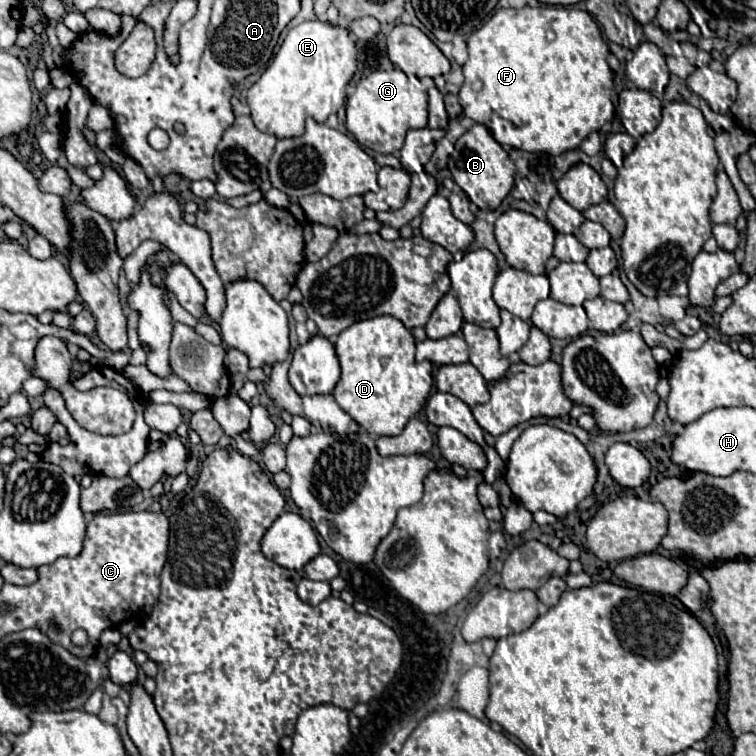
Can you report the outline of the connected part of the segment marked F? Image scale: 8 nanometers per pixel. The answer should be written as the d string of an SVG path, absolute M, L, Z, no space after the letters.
M567 7L497 9L495 15L467 39L469 59L463 65L465 81L459 91L463 115L481 123L501 145L521 151L561 155L577 149L593 131L615 116L613 72L607 65L609 47L587 11Z

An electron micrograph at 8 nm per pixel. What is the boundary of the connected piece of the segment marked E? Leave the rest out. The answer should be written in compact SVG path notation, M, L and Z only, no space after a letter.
M319 19L293 27L273 63L249 89L247 103L259 131L275 137L297 137L305 131L305 117L323 123L345 105L345 87L357 71L357 45L347 27Z

